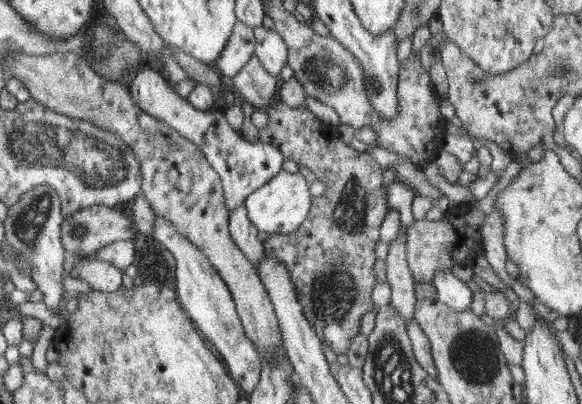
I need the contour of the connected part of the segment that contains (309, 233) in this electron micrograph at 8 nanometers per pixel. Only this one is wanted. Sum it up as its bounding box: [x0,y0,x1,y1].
[248,98,393,354]

